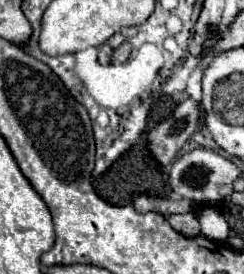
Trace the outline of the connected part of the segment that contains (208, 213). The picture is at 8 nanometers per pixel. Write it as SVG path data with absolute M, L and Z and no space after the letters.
M212 207L200 209L198 221L200 221L200 227L202 227L202 235L204 237L208 237L212 241L218 241L218 243L226 241L228 223L219 210L212 209Z

